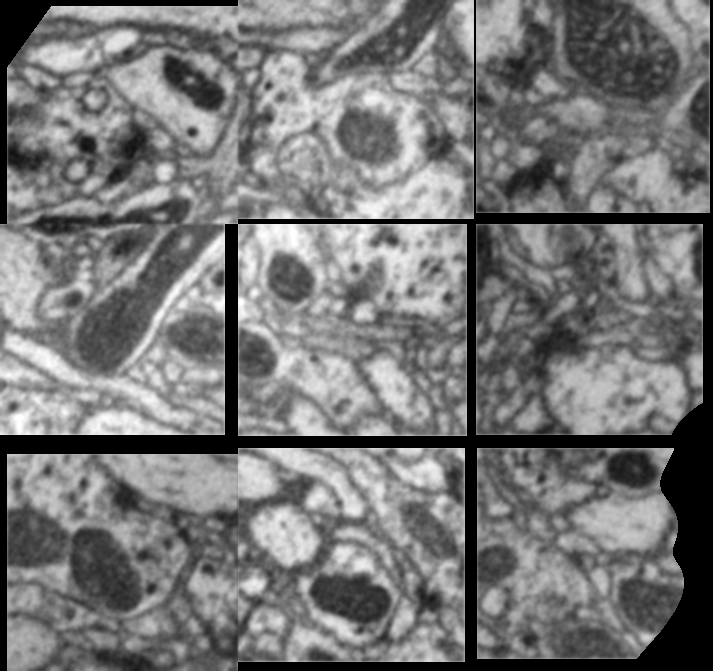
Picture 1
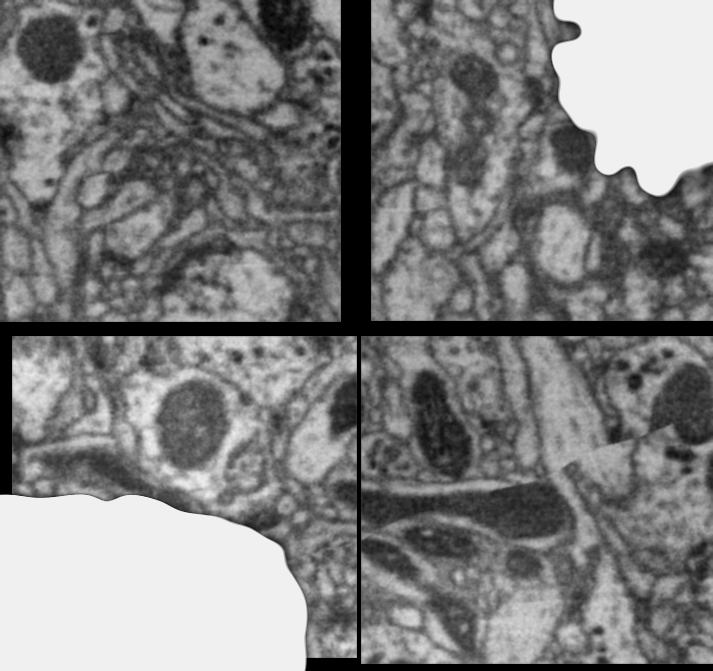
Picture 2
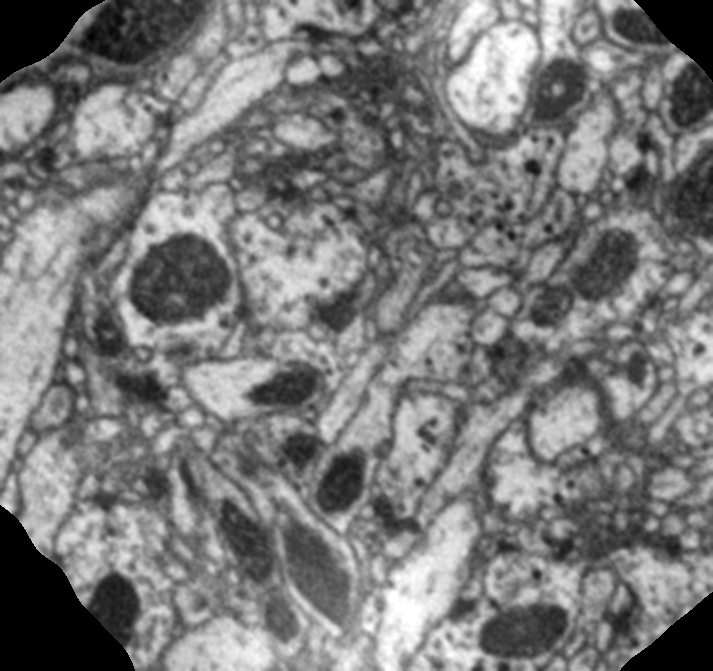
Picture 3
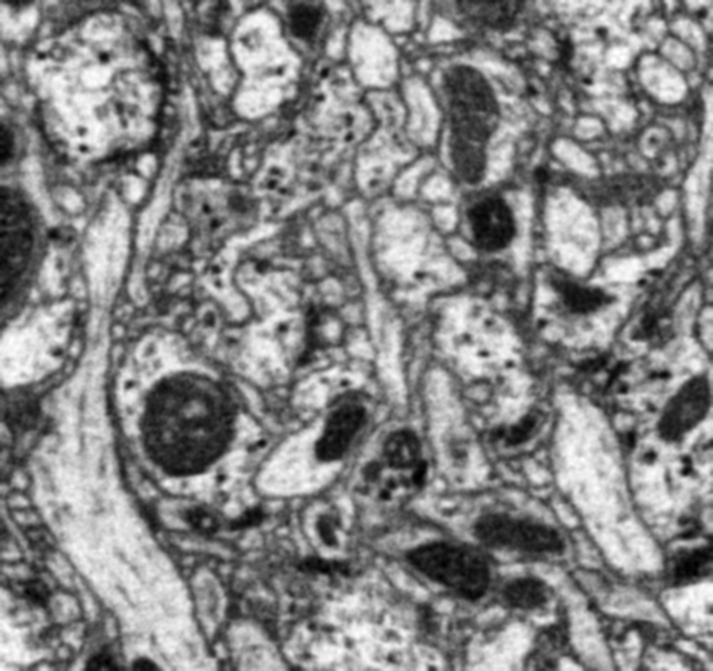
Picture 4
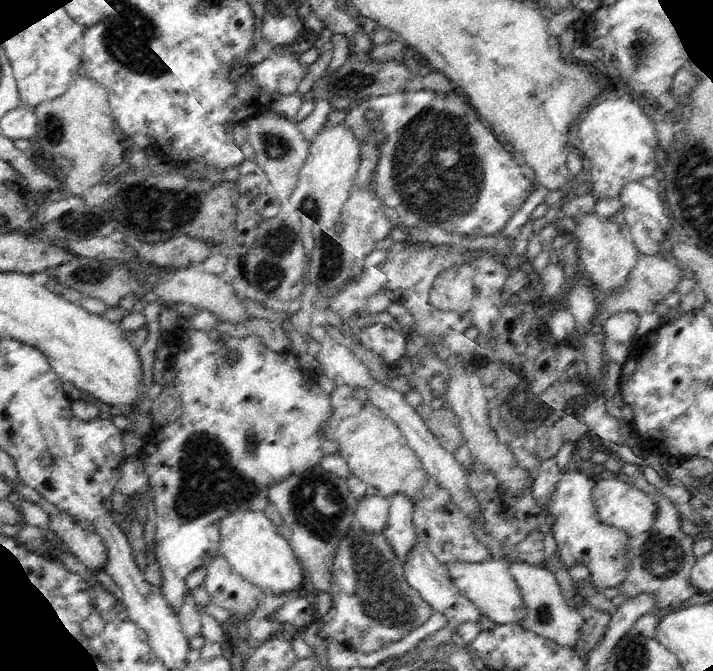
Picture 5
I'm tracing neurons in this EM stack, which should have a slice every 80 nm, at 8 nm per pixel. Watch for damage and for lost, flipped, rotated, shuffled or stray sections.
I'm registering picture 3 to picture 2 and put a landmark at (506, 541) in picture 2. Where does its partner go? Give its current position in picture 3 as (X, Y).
(285, 581)

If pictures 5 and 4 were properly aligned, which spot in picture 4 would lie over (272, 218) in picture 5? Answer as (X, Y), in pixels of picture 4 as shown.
(371, 495)

